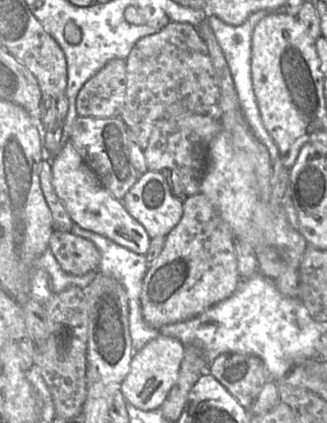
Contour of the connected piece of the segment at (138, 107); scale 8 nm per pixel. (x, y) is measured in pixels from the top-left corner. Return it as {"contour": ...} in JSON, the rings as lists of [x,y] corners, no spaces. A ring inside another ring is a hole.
{"contour":[[[170,22],[160,31],[138,40],[126,57],[127,90],[119,118],[135,136],[143,150],[147,147],[152,130],[159,118],[183,112],[208,114],[220,118],[220,89],[208,48],[201,38],[197,26],[189,23]]]}

